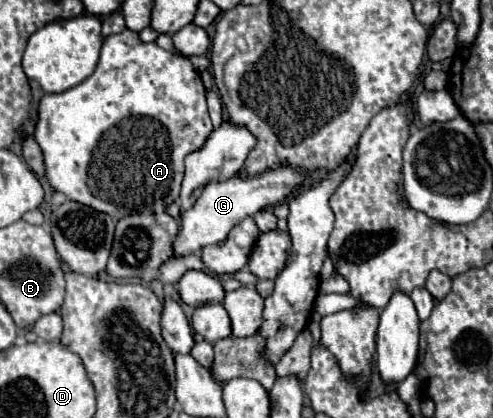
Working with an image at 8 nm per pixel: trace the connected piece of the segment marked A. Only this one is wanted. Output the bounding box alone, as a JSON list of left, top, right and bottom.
[36,31,212,219]

